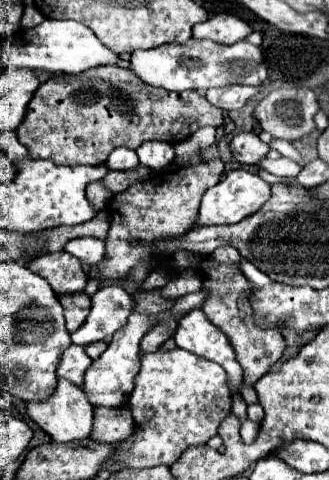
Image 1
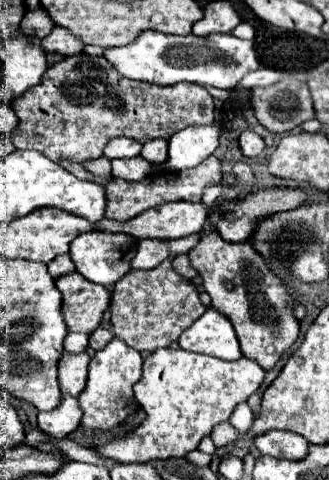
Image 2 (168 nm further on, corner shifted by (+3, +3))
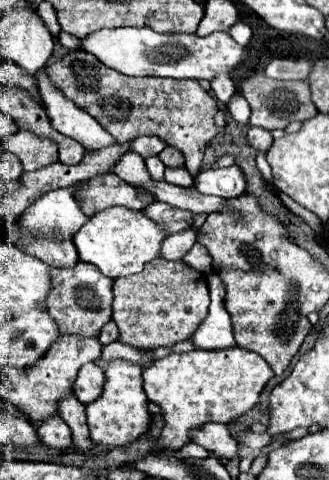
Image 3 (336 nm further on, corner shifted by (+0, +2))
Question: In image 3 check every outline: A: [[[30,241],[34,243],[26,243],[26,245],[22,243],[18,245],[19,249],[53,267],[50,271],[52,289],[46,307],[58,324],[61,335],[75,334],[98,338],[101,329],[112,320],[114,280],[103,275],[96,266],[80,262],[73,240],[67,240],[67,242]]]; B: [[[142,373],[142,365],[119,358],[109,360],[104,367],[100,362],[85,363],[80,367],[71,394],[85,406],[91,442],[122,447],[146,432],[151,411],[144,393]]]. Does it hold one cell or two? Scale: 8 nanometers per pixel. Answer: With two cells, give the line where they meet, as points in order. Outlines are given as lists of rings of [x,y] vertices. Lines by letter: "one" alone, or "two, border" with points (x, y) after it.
A: two, border (79, 260), (71, 267), (53, 268)
B: two, border (103, 367), (104, 380), (102, 388), (98, 396), (85, 406)

